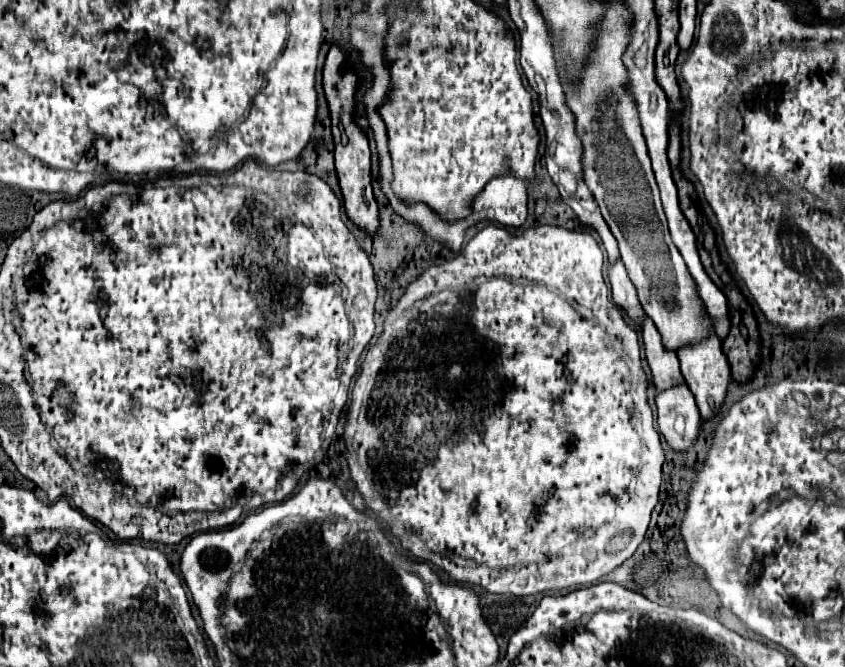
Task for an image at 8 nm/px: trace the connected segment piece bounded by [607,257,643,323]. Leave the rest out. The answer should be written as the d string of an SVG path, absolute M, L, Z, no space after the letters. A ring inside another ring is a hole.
M621 257L607 267L607 275L609 275L611 291L613 291L613 301L615 301L635 323L641 323L641 319L643 319L641 313L643 313L643 311L641 311L641 303L639 303L639 299L637 299L637 289L635 289L635 285L633 285L633 281L629 279L629 273L627 273Z

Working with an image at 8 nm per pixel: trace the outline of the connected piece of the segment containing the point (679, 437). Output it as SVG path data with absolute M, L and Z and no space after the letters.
M675 383L655 397L661 435L675 451L687 451L699 433L699 407L687 383Z

